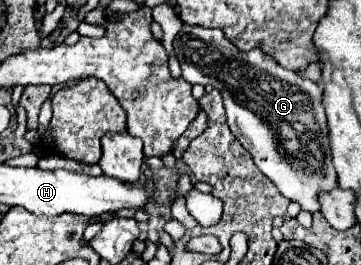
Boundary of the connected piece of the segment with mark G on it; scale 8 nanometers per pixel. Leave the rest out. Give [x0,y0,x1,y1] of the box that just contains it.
[173,25,337,213]

